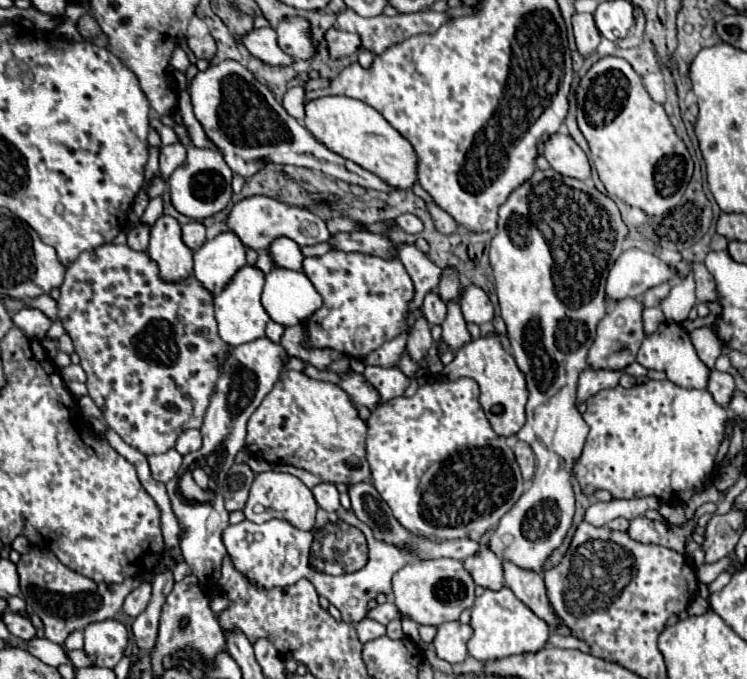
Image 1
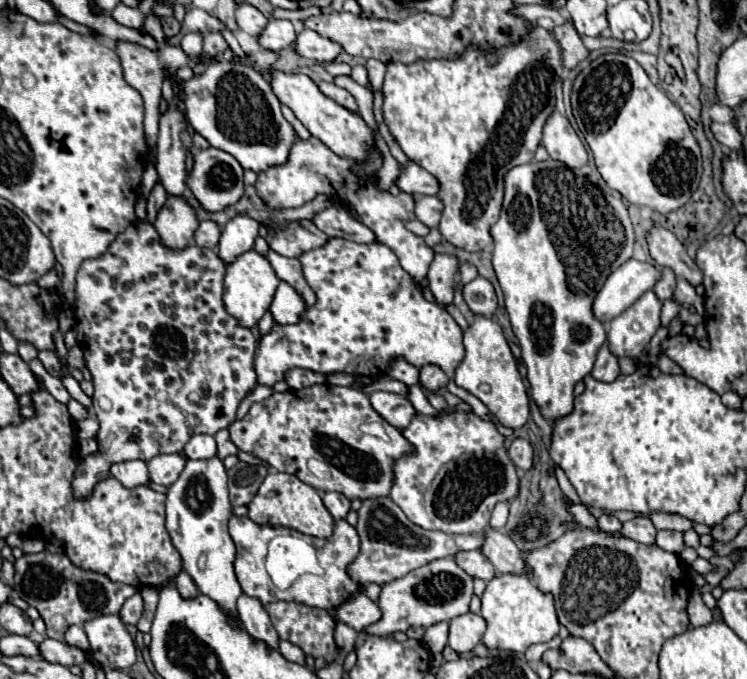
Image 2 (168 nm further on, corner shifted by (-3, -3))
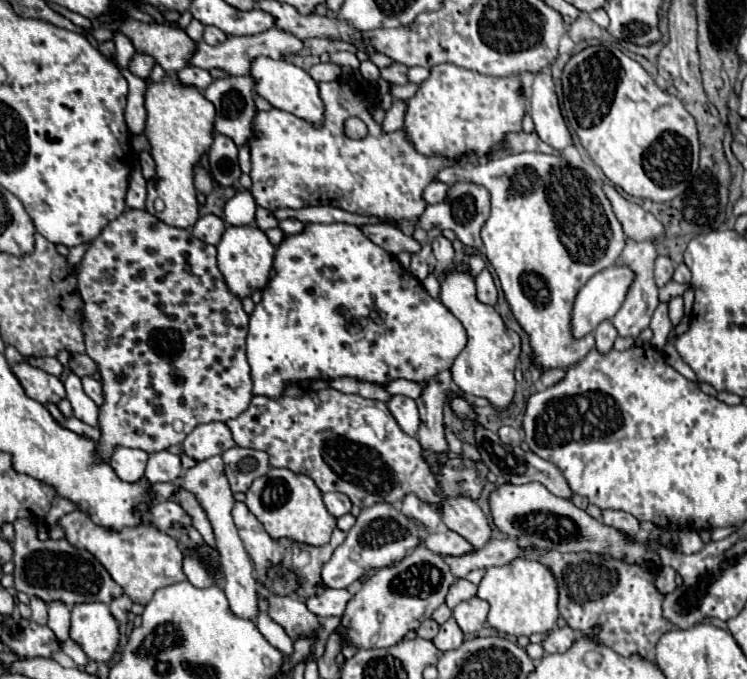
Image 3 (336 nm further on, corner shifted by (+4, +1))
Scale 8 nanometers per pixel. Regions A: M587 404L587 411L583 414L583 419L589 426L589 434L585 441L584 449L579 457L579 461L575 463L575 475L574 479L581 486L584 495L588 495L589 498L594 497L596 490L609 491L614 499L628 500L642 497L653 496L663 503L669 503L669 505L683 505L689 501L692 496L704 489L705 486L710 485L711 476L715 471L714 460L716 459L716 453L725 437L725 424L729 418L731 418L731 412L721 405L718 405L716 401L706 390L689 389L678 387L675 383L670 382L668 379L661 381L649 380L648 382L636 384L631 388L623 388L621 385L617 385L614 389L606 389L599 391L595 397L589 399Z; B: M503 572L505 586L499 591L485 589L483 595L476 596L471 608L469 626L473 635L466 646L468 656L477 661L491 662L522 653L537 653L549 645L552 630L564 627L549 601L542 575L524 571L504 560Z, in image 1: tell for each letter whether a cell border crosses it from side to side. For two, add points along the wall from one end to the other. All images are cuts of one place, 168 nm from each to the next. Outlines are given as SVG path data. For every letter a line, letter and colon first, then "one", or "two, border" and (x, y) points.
A: one
B: two, border (505, 586), (529, 608), (552, 629)

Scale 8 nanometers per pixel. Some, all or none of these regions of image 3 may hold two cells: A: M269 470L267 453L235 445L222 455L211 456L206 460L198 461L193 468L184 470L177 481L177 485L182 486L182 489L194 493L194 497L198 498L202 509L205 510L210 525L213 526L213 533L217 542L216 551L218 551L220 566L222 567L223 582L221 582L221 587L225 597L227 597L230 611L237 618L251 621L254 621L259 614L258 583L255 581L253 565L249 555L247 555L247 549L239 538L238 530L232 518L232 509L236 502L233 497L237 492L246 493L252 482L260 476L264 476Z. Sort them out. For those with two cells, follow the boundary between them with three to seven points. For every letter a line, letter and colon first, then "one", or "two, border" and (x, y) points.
A: two, border (222, 455), (223, 474), (233, 494)

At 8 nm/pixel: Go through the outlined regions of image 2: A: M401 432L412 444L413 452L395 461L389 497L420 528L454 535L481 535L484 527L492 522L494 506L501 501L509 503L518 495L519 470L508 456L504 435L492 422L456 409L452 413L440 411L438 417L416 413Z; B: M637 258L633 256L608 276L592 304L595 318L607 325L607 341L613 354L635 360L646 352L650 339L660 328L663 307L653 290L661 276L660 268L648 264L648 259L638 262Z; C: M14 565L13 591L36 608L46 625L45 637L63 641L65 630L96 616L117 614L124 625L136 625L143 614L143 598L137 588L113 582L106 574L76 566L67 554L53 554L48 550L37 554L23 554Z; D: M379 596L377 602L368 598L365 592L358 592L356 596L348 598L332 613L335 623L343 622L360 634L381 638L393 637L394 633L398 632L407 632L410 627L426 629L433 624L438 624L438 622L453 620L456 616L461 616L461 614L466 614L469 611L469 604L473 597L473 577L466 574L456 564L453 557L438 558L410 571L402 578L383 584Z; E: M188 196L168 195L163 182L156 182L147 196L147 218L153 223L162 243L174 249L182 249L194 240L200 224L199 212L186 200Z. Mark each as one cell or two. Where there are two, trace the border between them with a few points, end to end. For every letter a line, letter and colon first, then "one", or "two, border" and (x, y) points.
A: one
B: two, border (652, 289), (642, 293), (606, 324)
C: two, border (137, 591), (121, 606), (119, 614)
D: two, border (377, 602), (380, 615), (376, 621), (366, 625), (362, 633)
E: two, border (168, 195), (159, 207), (153, 223)

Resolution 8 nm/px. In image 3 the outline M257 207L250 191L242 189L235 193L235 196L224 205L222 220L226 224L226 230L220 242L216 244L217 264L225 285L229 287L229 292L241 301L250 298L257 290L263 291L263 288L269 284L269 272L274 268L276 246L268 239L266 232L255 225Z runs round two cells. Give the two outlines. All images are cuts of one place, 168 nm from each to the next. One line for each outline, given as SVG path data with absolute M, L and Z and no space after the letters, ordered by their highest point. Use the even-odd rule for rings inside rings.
M242 189L235 193L233 198L230 198L224 205L224 213L222 213L222 220L226 227L231 226L249 226L255 224L255 209L257 203L250 191Z
M255 224L226 227L220 242L216 244L217 264L225 285L229 287L229 292L241 301L250 298L252 293L257 290L263 291L263 288L269 284L269 272L271 272L271 268L274 268L276 246L265 233Z

